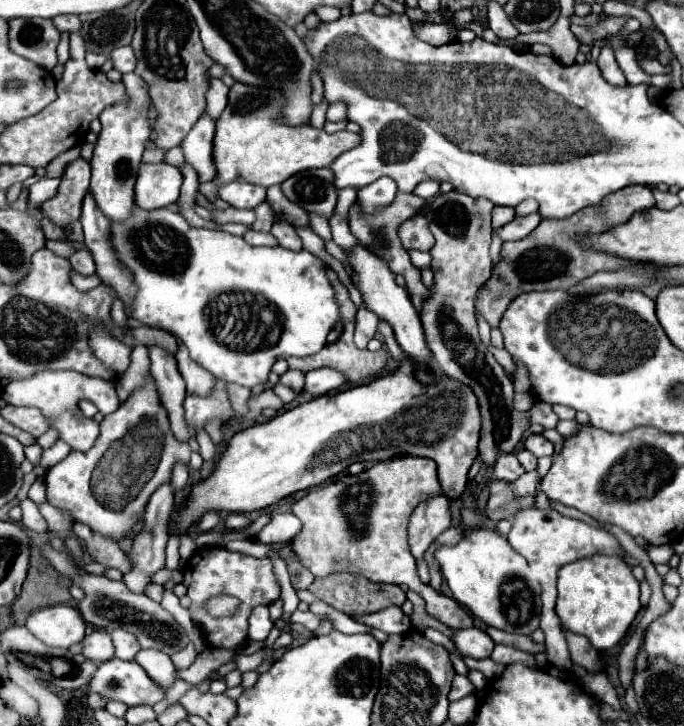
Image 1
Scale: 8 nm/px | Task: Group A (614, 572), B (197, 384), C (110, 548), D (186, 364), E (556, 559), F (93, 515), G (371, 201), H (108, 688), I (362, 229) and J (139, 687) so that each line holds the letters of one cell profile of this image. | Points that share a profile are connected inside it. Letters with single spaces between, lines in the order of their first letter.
A
B D
C
E
F
G
H J
I

